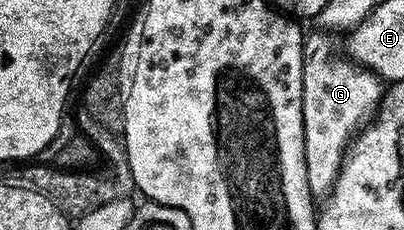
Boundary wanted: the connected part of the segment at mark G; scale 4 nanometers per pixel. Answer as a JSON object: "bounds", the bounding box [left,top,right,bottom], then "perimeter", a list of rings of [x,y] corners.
{"bounds":[302,33,383,195],"perimeter":[[[318,33],[305,40],[302,66],[302,117],[304,119],[304,161],[310,193],[329,195],[343,158],[354,138],[374,117],[382,102],[383,80],[373,71],[360,67],[345,54],[334,52],[329,34]]]}

